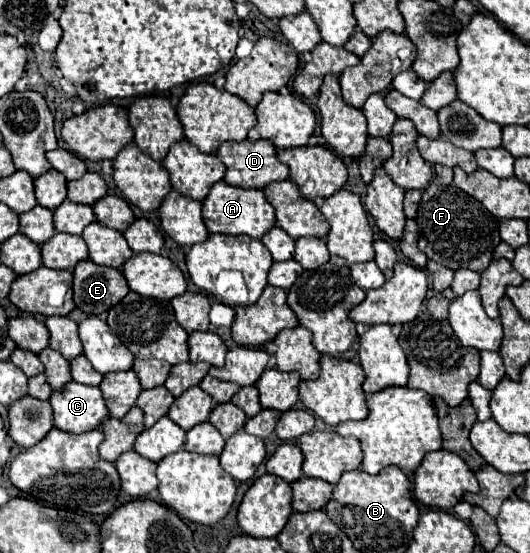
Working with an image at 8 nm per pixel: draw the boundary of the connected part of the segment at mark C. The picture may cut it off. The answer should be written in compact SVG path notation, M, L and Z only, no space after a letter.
M71 381L63 389L53 391L49 401L55 413L55 427L67 433L85 433L97 429L109 417L99 387Z

